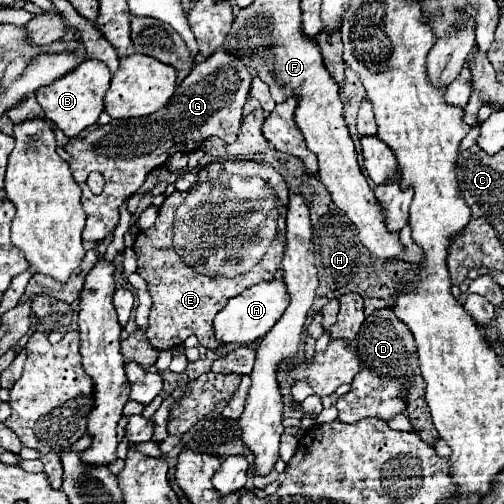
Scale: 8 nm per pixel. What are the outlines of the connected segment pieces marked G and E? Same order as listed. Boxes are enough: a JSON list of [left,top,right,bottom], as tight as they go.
[[66,49,252,243],[134,191,284,351]]

